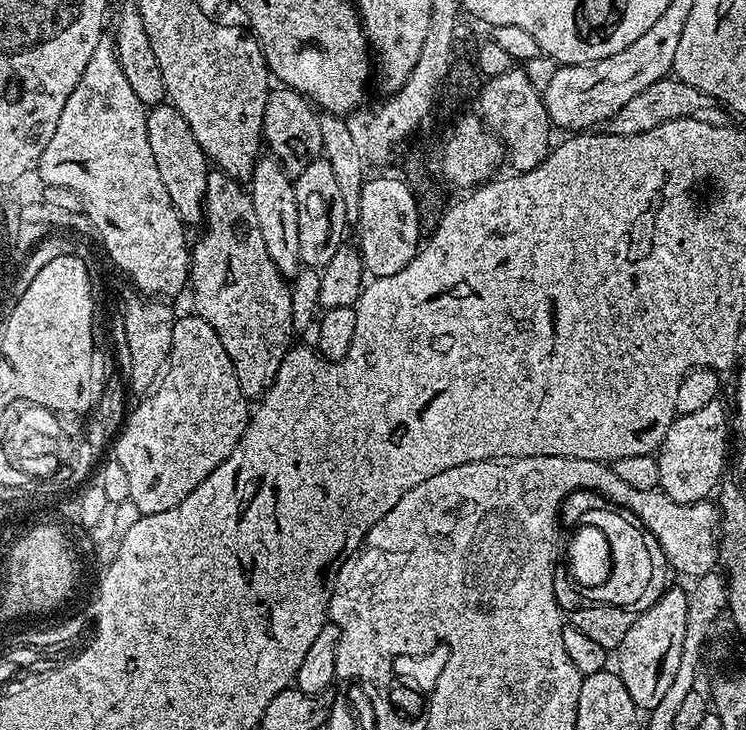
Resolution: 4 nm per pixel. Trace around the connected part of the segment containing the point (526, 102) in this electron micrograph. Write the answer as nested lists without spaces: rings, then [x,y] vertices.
[[[518,66],[505,74],[489,77],[482,86],[478,99],[479,113],[484,122],[495,133],[505,148],[507,163],[515,173],[536,169],[548,156],[552,148],[550,130],[552,123],[544,104],[543,95],[531,78]]]

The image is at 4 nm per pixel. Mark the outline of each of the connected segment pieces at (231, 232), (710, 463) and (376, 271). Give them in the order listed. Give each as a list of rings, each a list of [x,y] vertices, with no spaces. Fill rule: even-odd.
[[[219,170],[209,171],[208,181],[206,182],[206,194],[204,195],[204,219],[202,229],[204,233],[200,237],[195,237],[194,243],[190,248],[192,266],[190,269],[190,293],[192,292],[192,304],[195,315],[202,317],[210,326],[214,326],[214,334],[222,338],[222,347],[226,354],[230,354],[230,362],[234,362],[234,374],[238,374],[238,386],[242,386],[242,394],[247,396],[249,401],[259,401],[268,393],[268,388],[274,382],[278,374],[278,368],[286,358],[289,348],[293,347],[294,329],[292,327],[292,290],[289,281],[280,273],[278,266],[270,258],[269,251],[266,250],[264,239],[262,239],[262,230],[258,230],[258,218],[254,215],[254,202],[252,201],[249,189],[243,183],[234,178],[230,178],[225,172]]]
[[[717,398],[702,410],[694,414],[677,416],[672,421],[670,430],[666,430],[666,438],[662,438],[659,448],[654,455],[658,462],[659,491],[665,492],[674,502],[683,504],[696,504],[699,500],[708,500],[717,491],[722,477],[725,475],[724,463],[728,460],[728,428],[730,432],[730,412],[724,409],[723,399]]]
[[[376,176],[373,180],[372,177],[365,179],[361,192],[361,210],[358,217],[358,224],[360,224],[360,244],[358,243],[358,251],[364,260],[365,269],[373,277],[398,274],[398,270],[403,270],[406,266],[410,266],[410,262],[422,247],[415,194],[404,178],[395,180],[392,176]]]

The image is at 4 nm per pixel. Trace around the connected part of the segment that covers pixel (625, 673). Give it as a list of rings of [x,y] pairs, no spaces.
[[[684,588],[666,589],[641,616],[633,619],[620,647],[615,649],[615,671],[622,678],[622,686],[626,686],[630,698],[634,698],[637,709],[651,710],[658,706],[673,685],[685,641],[687,602],[688,592]]]

